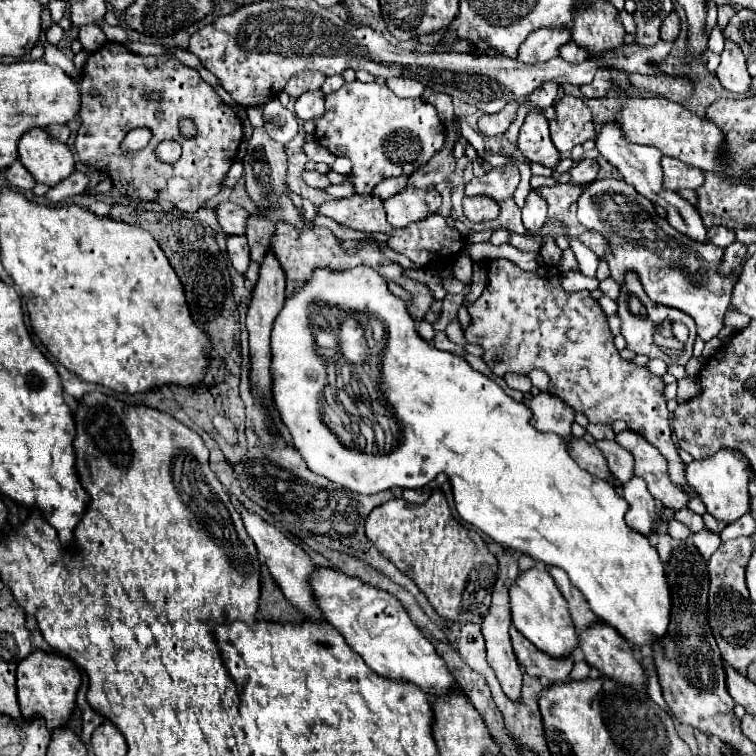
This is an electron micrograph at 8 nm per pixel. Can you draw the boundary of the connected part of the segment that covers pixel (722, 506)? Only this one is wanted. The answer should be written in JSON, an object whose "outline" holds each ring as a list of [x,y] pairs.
{"outline":[[[736,451],[736,453],[716,453],[710,459],[702,461],[692,461],[686,467],[686,479],[690,487],[702,497],[708,513],[724,523],[732,523],[738,517],[750,513],[750,493],[748,493],[748,483],[752,477],[752,469],[748,459]]]}

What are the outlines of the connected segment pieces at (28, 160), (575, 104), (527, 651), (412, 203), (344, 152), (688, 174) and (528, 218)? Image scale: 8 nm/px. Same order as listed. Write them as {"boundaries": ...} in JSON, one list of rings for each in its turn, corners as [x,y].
{"boundaries":[[[[44,129],[28,131],[18,143],[18,159],[36,183],[58,185],[74,173],[74,155],[68,145],[50,137]]],[[[564,95],[554,103],[554,111],[556,119],[550,121],[550,135],[560,153],[596,137],[590,109],[582,99]]],[[[514,625],[510,627],[510,635],[512,635],[512,645],[514,645],[514,653],[518,657],[518,663],[530,677],[536,677],[536,679],[548,677],[552,681],[558,681],[558,679],[566,679],[568,673],[572,671],[574,659],[572,659],[572,663],[552,659],[550,655],[538,651]]],[[[406,187],[398,195],[384,201],[386,219],[394,229],[408,227],[410,223],[416,223],[418,219],[426,219],[426,215],[432,215],[440,209],[442,197],[436,189],[414,189]]],[[[347,82],[336,93],[326,95],[326,113],[314,123],[316,141],[330,153],[348,157],[352,161],[352,169],[346,175],[346,181],[354,185],[354,191],[358,195],[368,195],[380,181],[388,177],[412,175],[418,171],[418,167],[426,165],[444,145],[444,127],[440,123],[438,111],[430,103],[424,103],[422,99],[400,99],[388,87],[382,87],[376,82]]],[[[664,157],[662,159],[662,169],[664,169],[664,187],[666,189],[698,189],[704,183],[704,171],[690,167],[682,163],[680,159],[674,157]]],[[[530,193],[526,205],[522,207],[522,221],[526,231],[530,231],[532,235],[538,235],[544,221],[546,221],[546,201],[538,195],[538,193]]]]}

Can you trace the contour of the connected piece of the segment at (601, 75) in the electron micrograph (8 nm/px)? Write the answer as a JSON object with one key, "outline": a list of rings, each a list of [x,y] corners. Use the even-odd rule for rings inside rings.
{"outline":[[[596,71],[596,77],[592,83],[580,85],[580,91],[586,99],[592,99],[592,97],[600,99],[608,93],[608,89],[610,89],[610,75],[606,71]]]}

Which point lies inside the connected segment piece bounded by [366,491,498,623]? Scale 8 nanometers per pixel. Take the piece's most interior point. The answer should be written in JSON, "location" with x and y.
{"location":[450,563]}

